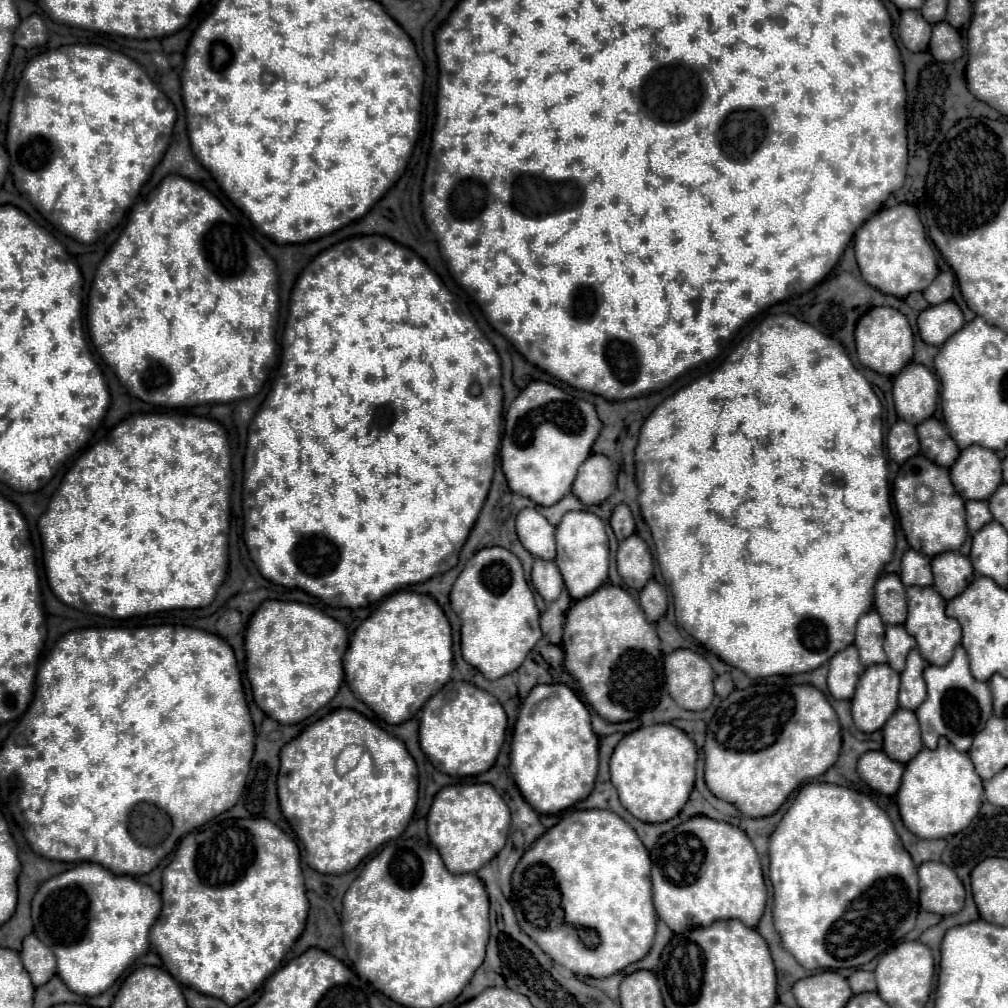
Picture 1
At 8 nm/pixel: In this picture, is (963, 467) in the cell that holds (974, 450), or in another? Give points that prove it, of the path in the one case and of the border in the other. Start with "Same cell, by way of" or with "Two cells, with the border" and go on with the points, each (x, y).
Same cell, by way of (968, 457)

